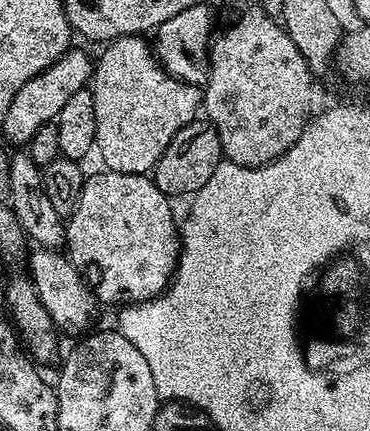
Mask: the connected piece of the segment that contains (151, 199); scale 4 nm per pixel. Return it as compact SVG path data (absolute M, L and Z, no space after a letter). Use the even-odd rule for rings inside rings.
M99 171L85 179L76 208L67 217L66 255L75 268L85 273L96 268L100 277L94 283L94 291L101 305L131 306L152 300L168 287L180 260L180 234L177 221L176 224L172 221L169 197L164 196L162 190L158 190L155 179L147 175Z

